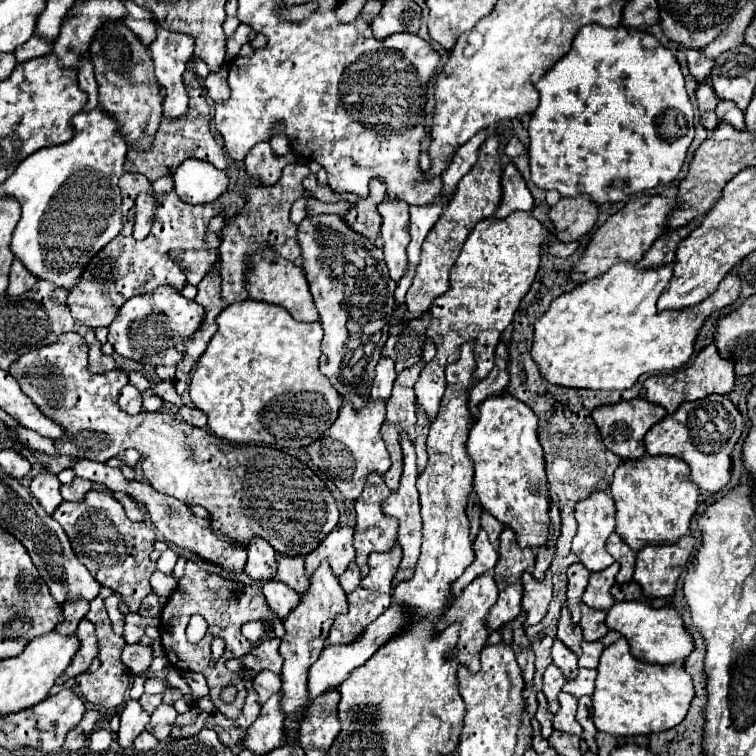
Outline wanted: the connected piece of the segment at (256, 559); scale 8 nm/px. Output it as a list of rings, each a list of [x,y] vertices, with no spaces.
[[[252,537],[248,545],[246,573],[256,581],[266,581],[276,575],[276,551],[262,537]]]

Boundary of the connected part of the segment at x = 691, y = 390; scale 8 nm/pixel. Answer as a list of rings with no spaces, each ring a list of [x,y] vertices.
[[[710,343],[708,347],[704,347],[696,361],[688,367],[688,369],[680,369],[676,373],[670,373],[670,375],[652,375],[644,381],[644,391],[646,391],[646,399],[650,403],[656,403],[656,405],[662,405],[668,413],[674,413],[680,403],[686,403],[686,401],[696,401],[696,399],[702,399],[710,393],[728,393],[734,385],[734,367],[732,367],[732,361],[730,359],[722,359],[716,345]]]

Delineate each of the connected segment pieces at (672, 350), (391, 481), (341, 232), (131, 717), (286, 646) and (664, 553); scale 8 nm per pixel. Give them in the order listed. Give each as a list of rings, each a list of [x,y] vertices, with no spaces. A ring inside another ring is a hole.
[[[616,263],[608,273],[598,279],[586,281],[576,289],[562,293],[550,303],[550,309],[534,323],[534,345],[532,359],[538,363],[542,377],[546,377],[554,385],[576,387],[576,389],[602,389],[602,391],[624,391],[630,389],[640,375],[644,373],[660,373],[682,367],[694,347],[694,339],[702,323],[714,313],[728,305],[732,305],[740,295],[740,277],[736,273],[728,273],[714,295],[706,297],[702,305],[694,305],[694,309],[668,309],[666,313],[656,311],[656,301],[672,279],[674,263],[660,267],[640,269],[636,263]]]
[[[426,343],[424,345],[424,355],[422,359],[412,365],[410,369],[404,369],[396,375],[396,381],[394,381],[394,389],[392,389],[392,395],[390,395],[390,401],[386,401],[386,419],[382,423],[382,439],[388,447],[388,453],[390,453],[390,459],[392,459],[392,467],[384,473],[384,481],[390,489],[396,489],[398,487],[398,481],[400,481],[400,473],[402,473],[402,451],[400,451],[400,431],[406,431],[412,439],[416,437],[416,411],[414,411],[414,383],[422,371],[422,367],[436,355],[436,347],[434,343]]]
[[[340,215],[304,217],[296,237],[302,251],[302,269],[324,327],[320,371],[330,379],[340,397],[348,399],[354,407],[362,407],[366,397],[370,397],[374,365],[380,359],[382,345],[388,341],[390,319],[396,307],[396,283],[386,269],[382,249],[346,227]]]
[[[128,699],[124,705],[124,711],[120,713],[120,731],[118,731],[118,743],[120,749],[132,747],[132,741],[138,737],[140,731],[144,731],[146,723],[150,721],[150,713],[146,713],[138,699]]]
[[[322,561],[320,567],[310,575],[310,589],[300,595],[300,603],[290,611],[290,615],[284,619],[284,629],[286,635],[282,637],[280,643],[280,655],[284,659],[282,667],[282,711],[286,713],[286,729],[288,729],[288,741],[296,739],[296,723],[294,717],[298,717],[300,709],[308,701],[308,689],[306,689],[306,677],[308,677],[308,667],[316,661],[316,657],[324,649],[324,639],[328,637],[330,625],[334,615],[346,613],[348,603],[346,603],[346,593],[340,589],[338,579],[334,577],[330,563]]]
[[[682,537],[674,545],[646,545],[636,555],[634,581],[640,583],[644,597],[672,597],[676,581],[692,555],[696,539]]]

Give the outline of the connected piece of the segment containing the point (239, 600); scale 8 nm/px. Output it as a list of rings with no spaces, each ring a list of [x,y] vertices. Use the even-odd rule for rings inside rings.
[[[190,559],[186,563],[184,577],[178,581],[178,587],[168,597],[168,603],[162,609],[160,639],[162,639],[162,647],[164,647],[164,653],[166,653],[168,661],[170,661],[170,665],[174,669],[178,669],[178,671],[184,669],[184,671],[202,673],[206,677],[206,681],[208,681],[210,697],[212,697],[216,709],[222,715],[226,715],[228,719],[238,719],[242,715],[242,707],[244,707],[244,699],[246,699],[244,683],[240,681],[238,673],[232,673],[232,671],[226,669],[224,661],[218,661],[216,665],[210,661],[210,641],[212,641],[214,635],[220,635],[224,639],[224,643],[226,643],[222,659],[234,659],[234,657],[238,659],[242,655],[248,655],[250,649],[252,649],[252,643],[240,633],[240,627],[244,623],[248,623],[248,621],[262,621],[264,625],[270,625],[270,619],[278,619],[278,617],[274,617],[274,613],[270,613],[270,607],[266,605],[266,599],[264,599],[262,591],[258,589],[258,585],[242,585],[242,583],[236,583],[232,579],[224,579],[218,573],[206,573],[196,559]],[[194,613],[200,613],[208,623],[206,637],[196,645],[188,643],[186,635],[184,635],[188,619]],[[228,685],[234,685],[238,689],[238,695],[236,695],[236,699],[232,703],[224,703],[220,699],[220,693]]]

